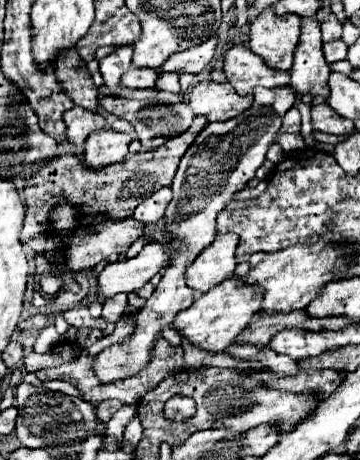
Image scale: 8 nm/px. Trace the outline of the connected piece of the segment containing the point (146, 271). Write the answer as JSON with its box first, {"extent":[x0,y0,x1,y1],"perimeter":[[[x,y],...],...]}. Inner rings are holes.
{"extent":[97,241,175,299],"perimeter":[[[151,241],[147,243],[139,255],[127,261],[109,263],[97,279],[99,293],[105,299],[111,299],[117,293],[131,293],[147,283],[167,259],[175,253],[175,241]]]}

